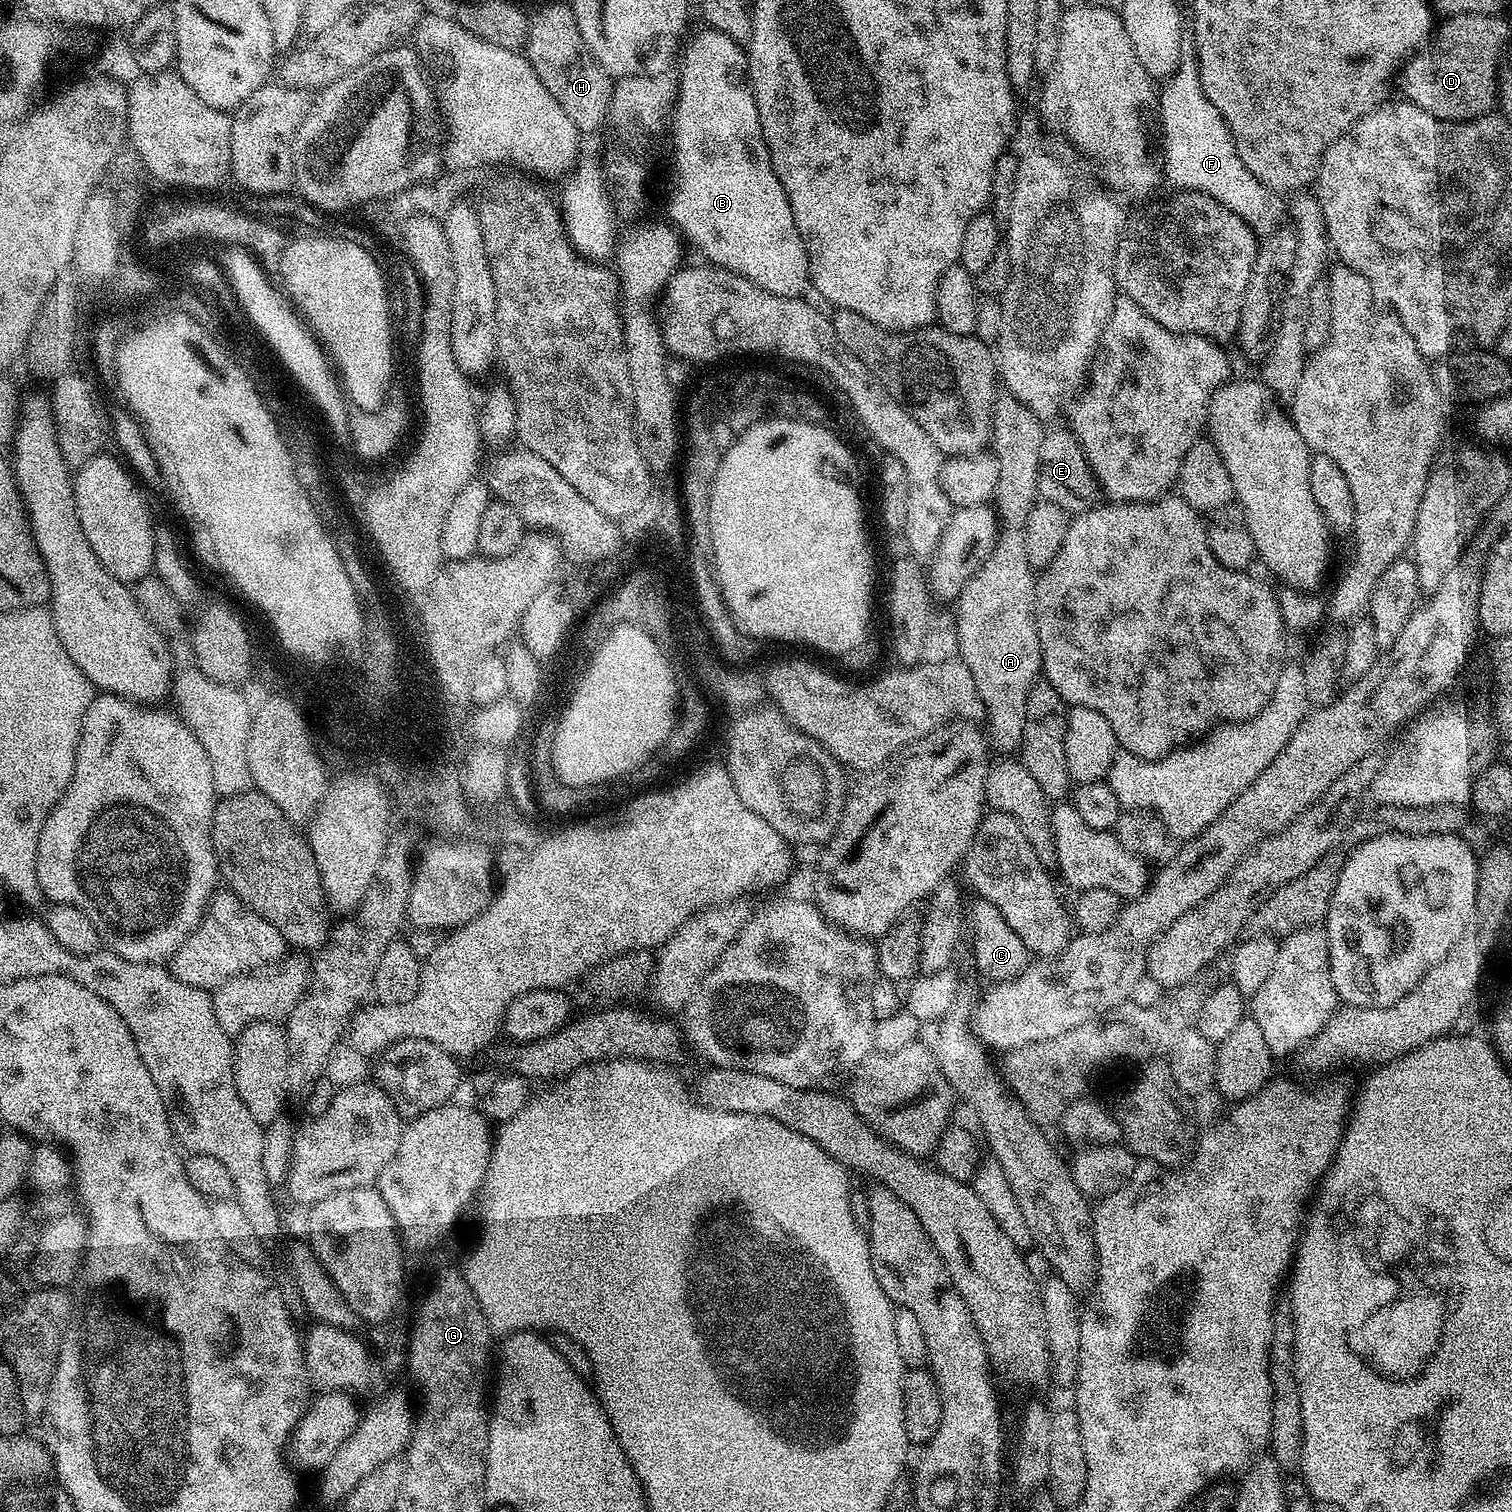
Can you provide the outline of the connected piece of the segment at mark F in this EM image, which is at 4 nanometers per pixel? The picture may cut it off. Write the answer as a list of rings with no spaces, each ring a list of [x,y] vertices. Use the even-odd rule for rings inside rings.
[[[1185,26],[1182,30],[1182,42],[1180,43],[1180,57],[1178,58],[1178,66],[1174,70],[1174,74],[1169,76],[1163,85],[1162,91],[1158,96],[1158,128],[1164,131],[1164,148],[1162,147],[1162,172],[1170,183],[1176,184],[1177,189],[1187,190],[1189,192],[1201,192],[1206,194],[1212,200],[1217,200],[1227,212],[1233,212],[1239,220],[1245,222],[1257,222],[1264,216],[1264,211],[1268,208],[1269,189],[1262,186],[1262,182],[1258,182],[1258,178],[1254,178],[1254,174],[1250,174],[1250,170],[1246,170],[1246,166],[1242,166],[1242,158],[1238,158],[1238,150],[1234,146],[1234,138],[1230,134],[1230,130],[1226,126],[1226,122],[1222,118],[1222,114],[1218,114],[1218,106],[1214,106],[1214,102],[1210,102],[1210,98],[1206,98],[1206,94],[1202,90],[1202,78],[1198,74],[1198,50],[1196,49],[1196,35],[1193,34],[1191,27]]]

